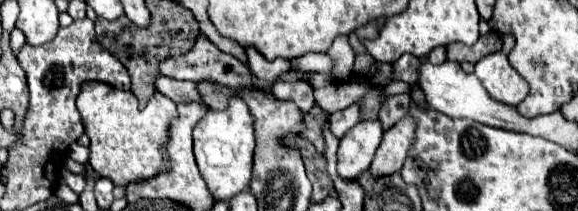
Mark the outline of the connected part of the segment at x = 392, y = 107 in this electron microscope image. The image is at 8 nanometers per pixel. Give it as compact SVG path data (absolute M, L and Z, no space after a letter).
M389 95L379 111L379 121L383 123L383 129L391 129L401 117L407 115L409 111L409 101L411 95Z

